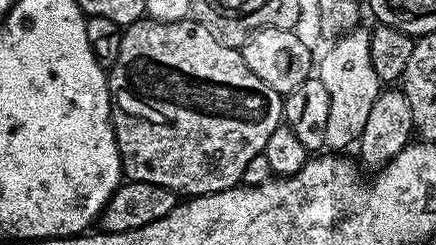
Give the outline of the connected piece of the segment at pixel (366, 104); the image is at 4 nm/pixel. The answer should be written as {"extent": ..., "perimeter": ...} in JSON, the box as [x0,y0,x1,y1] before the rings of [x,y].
{"extent":[318,27,382,151],"perimeter":[[[357,27],[345,37],[335,38],[329,44],[332,46],[325,51],[324,58],[318,61],[318,76],[330,97],[324,143],[332,151],[344,151],[347,145],[355,146],[359,142],[362,127],[366,127],[366,115],[370,115],[374,99],[382,92],[382,82],[378,75],[374,75],[374,67],[370,63],[369,34],[362,30]]]}

